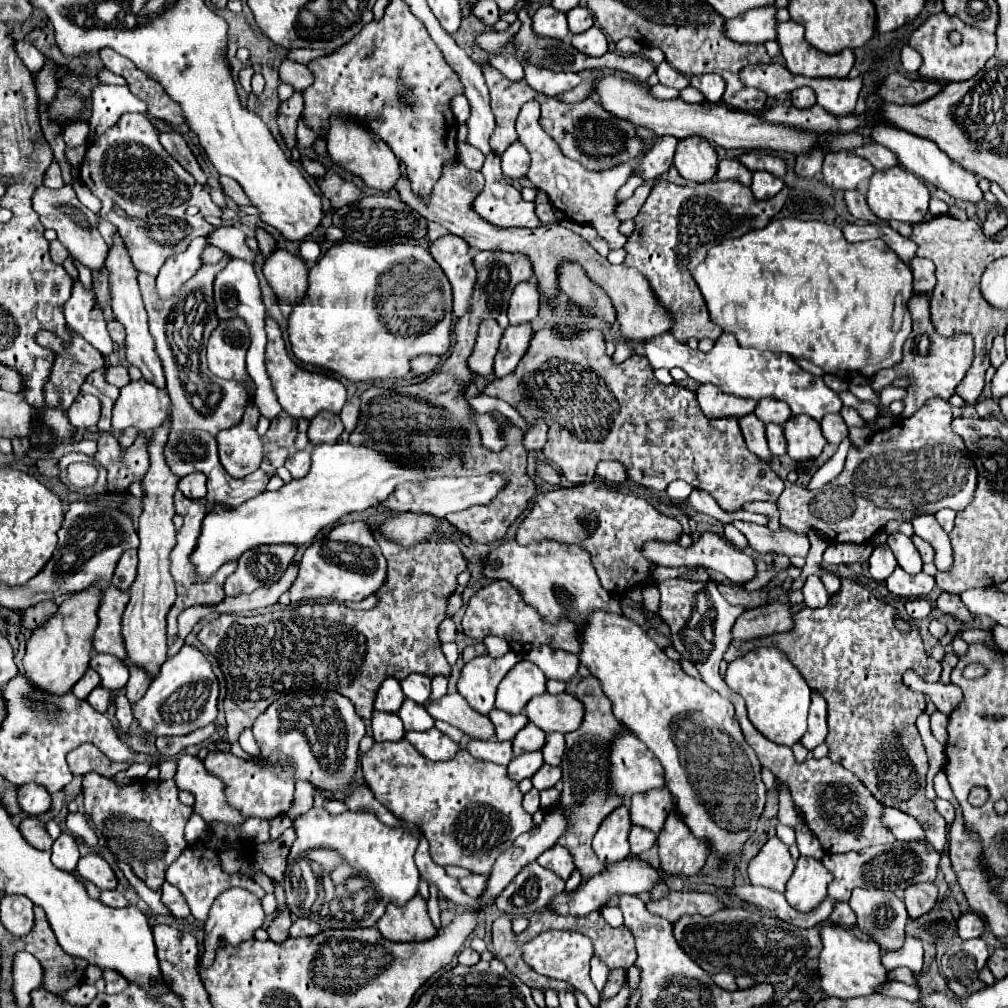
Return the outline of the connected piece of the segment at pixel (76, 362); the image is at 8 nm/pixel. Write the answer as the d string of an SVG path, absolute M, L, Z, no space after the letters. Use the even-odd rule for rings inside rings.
M38 333L38 343L50 347L56 351L56 361L54 361L54 367L52 367L52 375L50 375L50 381L46 385L46 405L48 407L58 407L62 411L68 411L68 407L72 405L72 401L76 399L76 395L80 393L80 385L84 383L84 379L88 377L88 373L104 367L104 357L92 349L92 345L88 345L80 335L72 335L72 345L70 347L64 347L62 341L52 335L52 333Z

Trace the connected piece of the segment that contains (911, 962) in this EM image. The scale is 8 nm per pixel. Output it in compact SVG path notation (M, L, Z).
M906 937L906 943L900 951L882 955L882 965L887 970L908 967L912 973L920 975L920 971L922 971L922 941L916 937Z

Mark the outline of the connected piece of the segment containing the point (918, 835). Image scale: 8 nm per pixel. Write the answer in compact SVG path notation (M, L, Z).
M884 807L884 823L896 835L898 841L926 841L922 825L914 817L902 813L900 809Z

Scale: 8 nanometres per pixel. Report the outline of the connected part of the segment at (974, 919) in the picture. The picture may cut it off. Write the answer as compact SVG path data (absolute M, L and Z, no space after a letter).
M964 913L958 919L958 937L960 939L974 939L980 937L984 931L984 921L976 913Z

